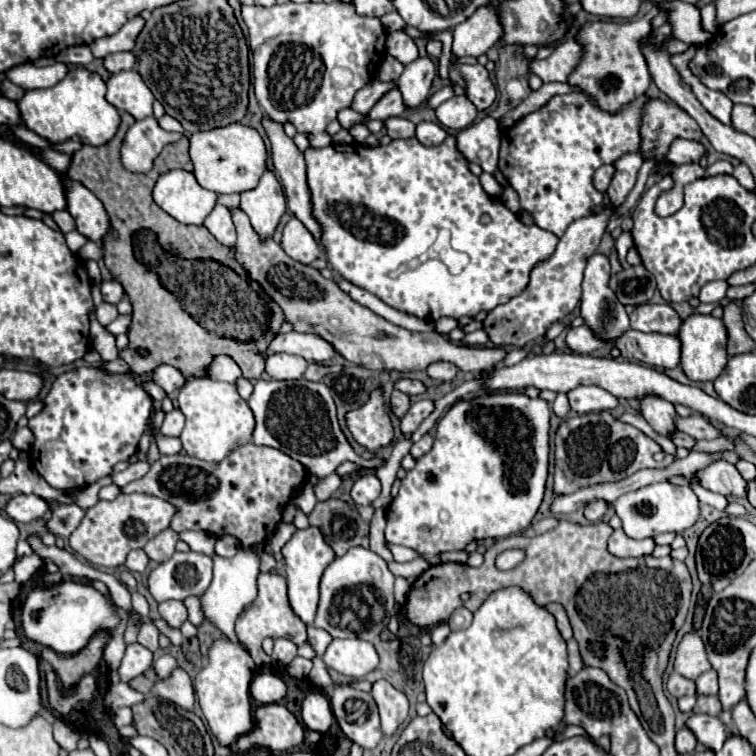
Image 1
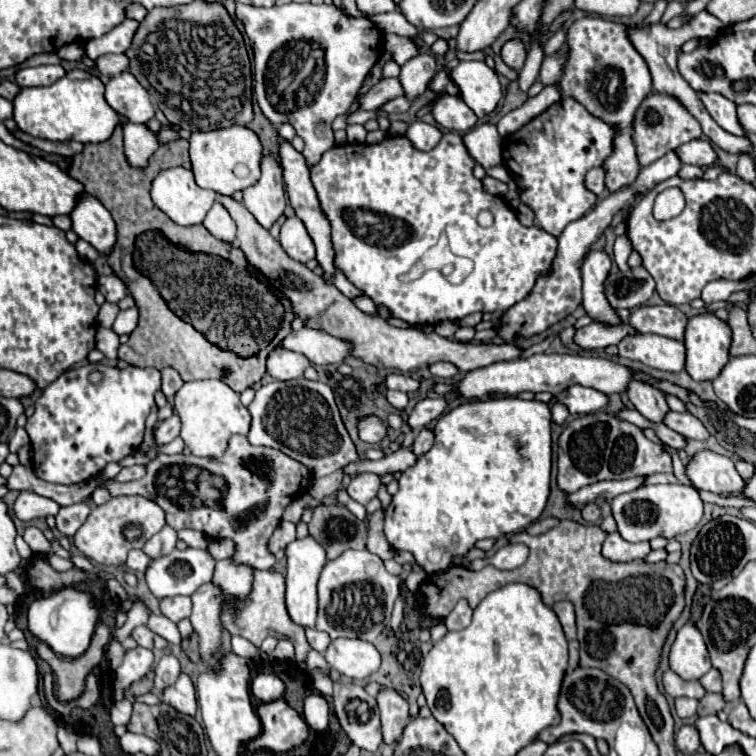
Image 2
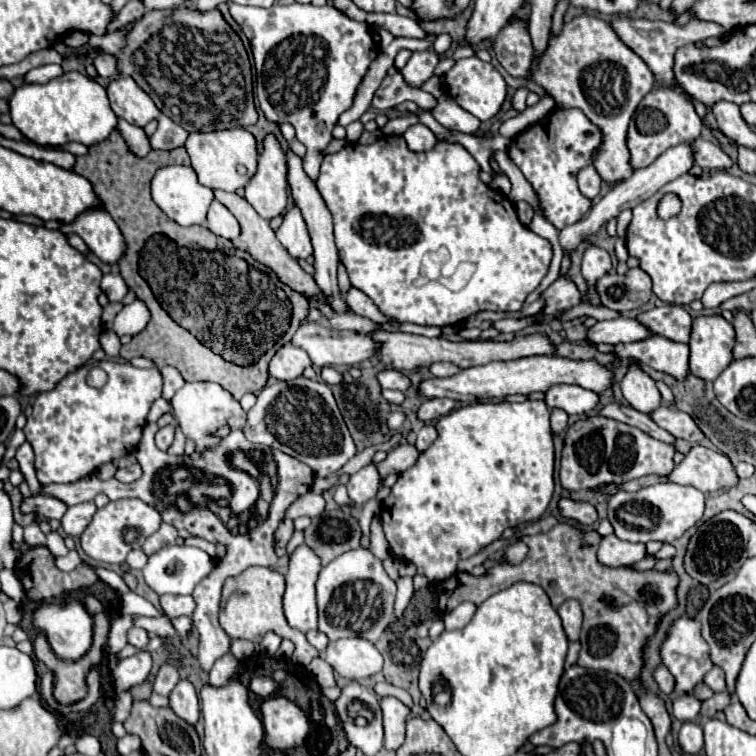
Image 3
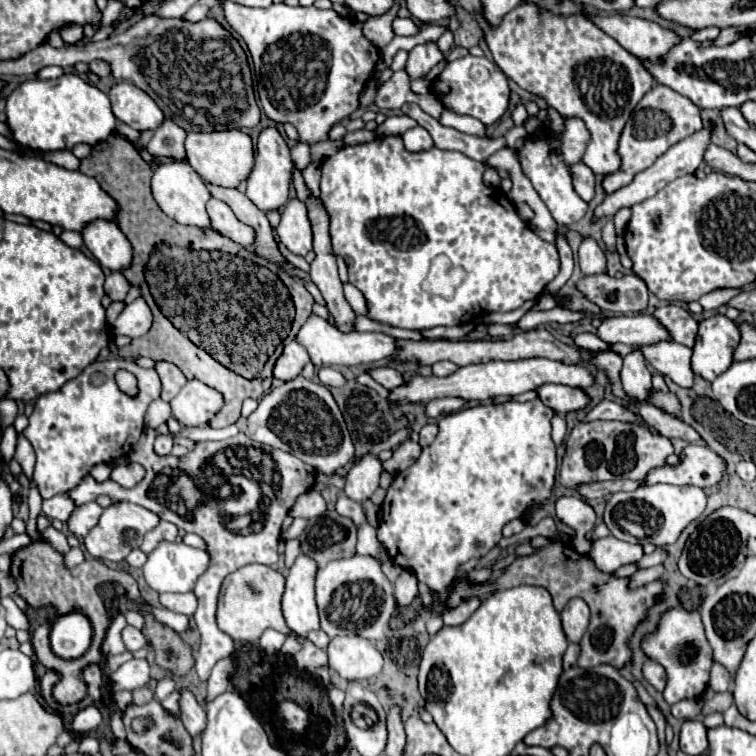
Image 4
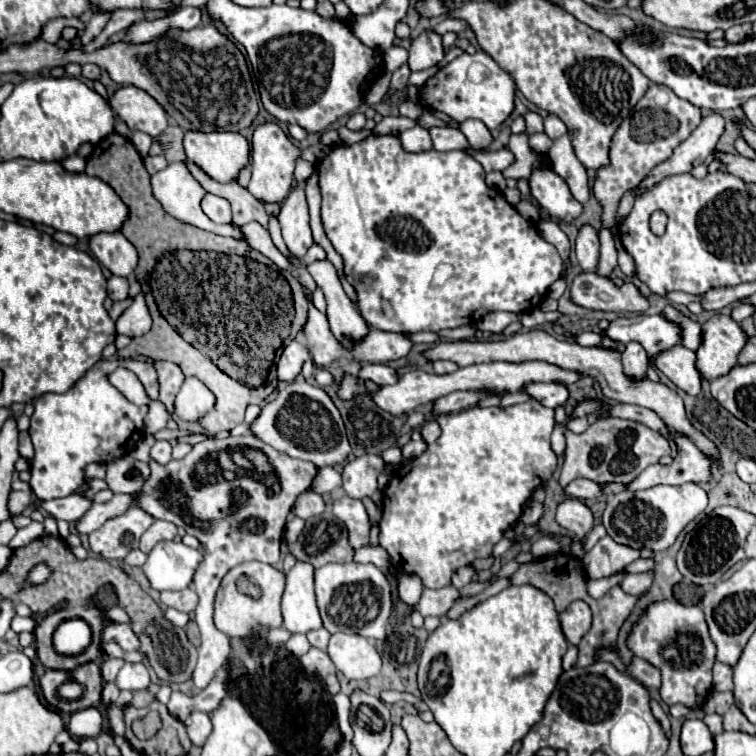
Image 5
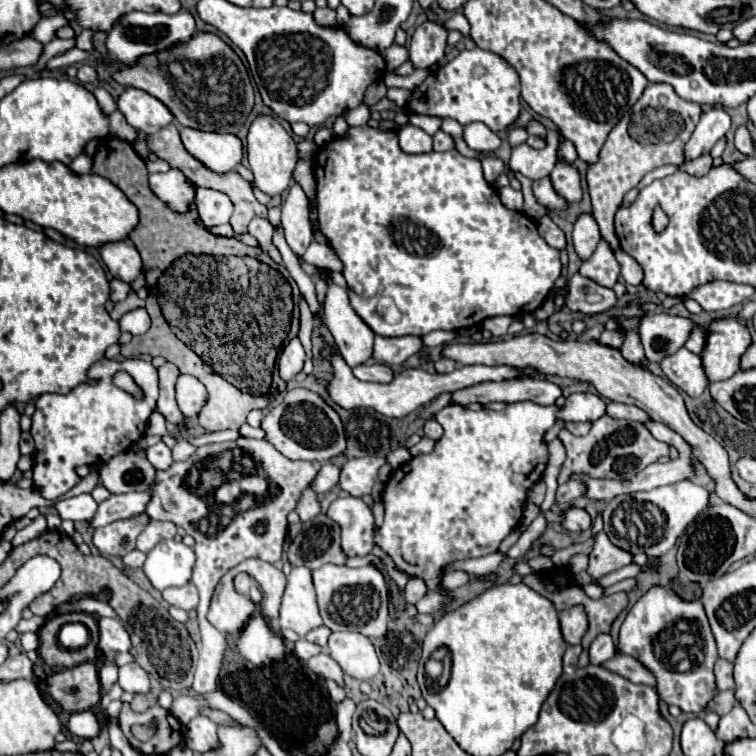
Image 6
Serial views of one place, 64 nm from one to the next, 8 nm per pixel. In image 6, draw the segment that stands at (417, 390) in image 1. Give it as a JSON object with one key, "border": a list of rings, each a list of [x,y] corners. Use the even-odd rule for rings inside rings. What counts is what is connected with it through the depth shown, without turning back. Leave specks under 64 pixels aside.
{"border":[[[370,362],[370,364],[360,364],[354,368],[354,376],[358,380],[366,380],[366,382],[392,382],[394,378],[394,372],[390,366],[386,364],[376,364],[376,362]]]}

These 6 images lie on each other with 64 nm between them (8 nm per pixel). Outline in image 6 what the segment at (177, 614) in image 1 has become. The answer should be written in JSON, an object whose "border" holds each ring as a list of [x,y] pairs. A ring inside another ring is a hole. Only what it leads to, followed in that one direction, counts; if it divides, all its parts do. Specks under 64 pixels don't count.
{"border":[[[186,584],[184,588],[168,588],[162,592],[162,598],[182,610],[194,610],[198,604],[198,596],[196,596],[196,586],[194,584]]]}

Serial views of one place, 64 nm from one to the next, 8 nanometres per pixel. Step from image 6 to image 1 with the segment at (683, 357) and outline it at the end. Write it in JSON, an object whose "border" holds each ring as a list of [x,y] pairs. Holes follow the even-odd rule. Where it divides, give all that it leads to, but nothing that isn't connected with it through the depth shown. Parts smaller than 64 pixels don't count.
{"border":[[[628,330],[618,342],[616,348],[626,360],[638,360],[656,368],[676,368],[680,364],[680,340],[678,336],[658,334],[658,332],[638,332]]]}

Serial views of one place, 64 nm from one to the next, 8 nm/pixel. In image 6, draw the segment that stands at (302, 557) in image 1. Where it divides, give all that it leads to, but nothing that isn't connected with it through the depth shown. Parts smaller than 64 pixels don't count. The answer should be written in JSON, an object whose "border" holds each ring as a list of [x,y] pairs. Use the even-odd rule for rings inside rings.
{"border":[[[294,566],[292,572],[288,574],[278,624],[282,628],[294,630],[298,636],[306,636],[310,630],[322,626],[310,568]]]}

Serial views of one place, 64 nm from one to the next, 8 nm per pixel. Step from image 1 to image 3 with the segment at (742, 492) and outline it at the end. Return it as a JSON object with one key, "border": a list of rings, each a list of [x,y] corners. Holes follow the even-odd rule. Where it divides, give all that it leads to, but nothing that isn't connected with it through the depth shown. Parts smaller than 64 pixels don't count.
{"border":[[[702,446],[692,448],[682,464],[677,464],[668,478],[676,484],[690,484],[704,494],[738,484],[738,476],[730,458]]]}

